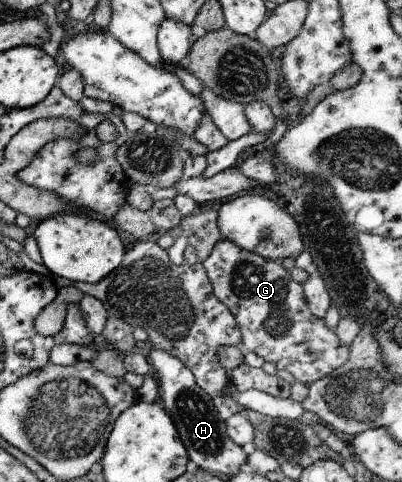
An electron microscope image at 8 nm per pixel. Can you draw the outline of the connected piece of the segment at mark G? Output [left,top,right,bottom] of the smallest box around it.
[203,239,351,383]

